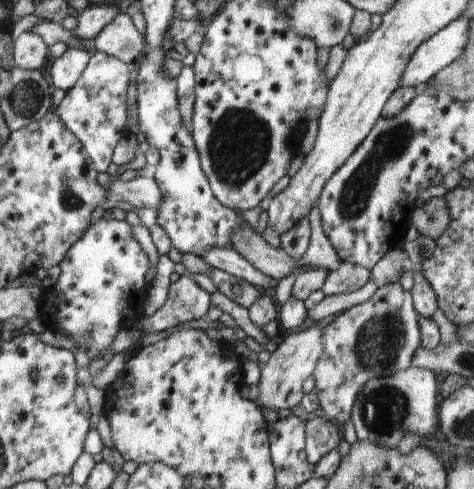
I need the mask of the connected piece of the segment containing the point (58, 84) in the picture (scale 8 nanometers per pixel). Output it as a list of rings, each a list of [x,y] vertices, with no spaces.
[[[68,49],[61,57],[56,58],[50,67],[53,89],[68,92],[80,79],[92,54],[84,49]]]

